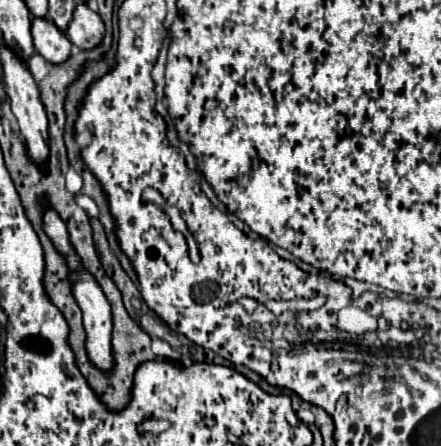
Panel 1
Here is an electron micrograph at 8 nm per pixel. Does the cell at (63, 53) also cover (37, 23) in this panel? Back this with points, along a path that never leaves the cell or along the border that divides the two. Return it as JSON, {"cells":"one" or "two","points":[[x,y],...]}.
{"cells":"one","points":[[64,50]]}

